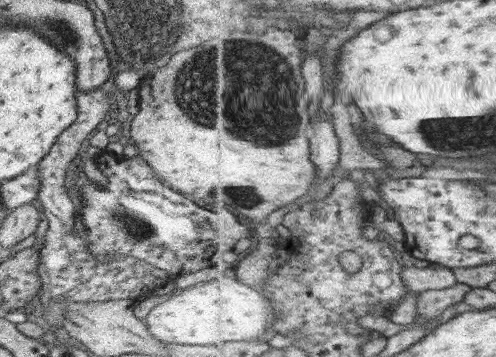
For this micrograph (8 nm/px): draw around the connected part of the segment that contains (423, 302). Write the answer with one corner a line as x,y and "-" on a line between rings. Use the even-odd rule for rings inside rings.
457,282
451,288
429,290
417,296
418,316
415,320
430,322
438,319
447,308
463,301
464,295
470,291
468,285

